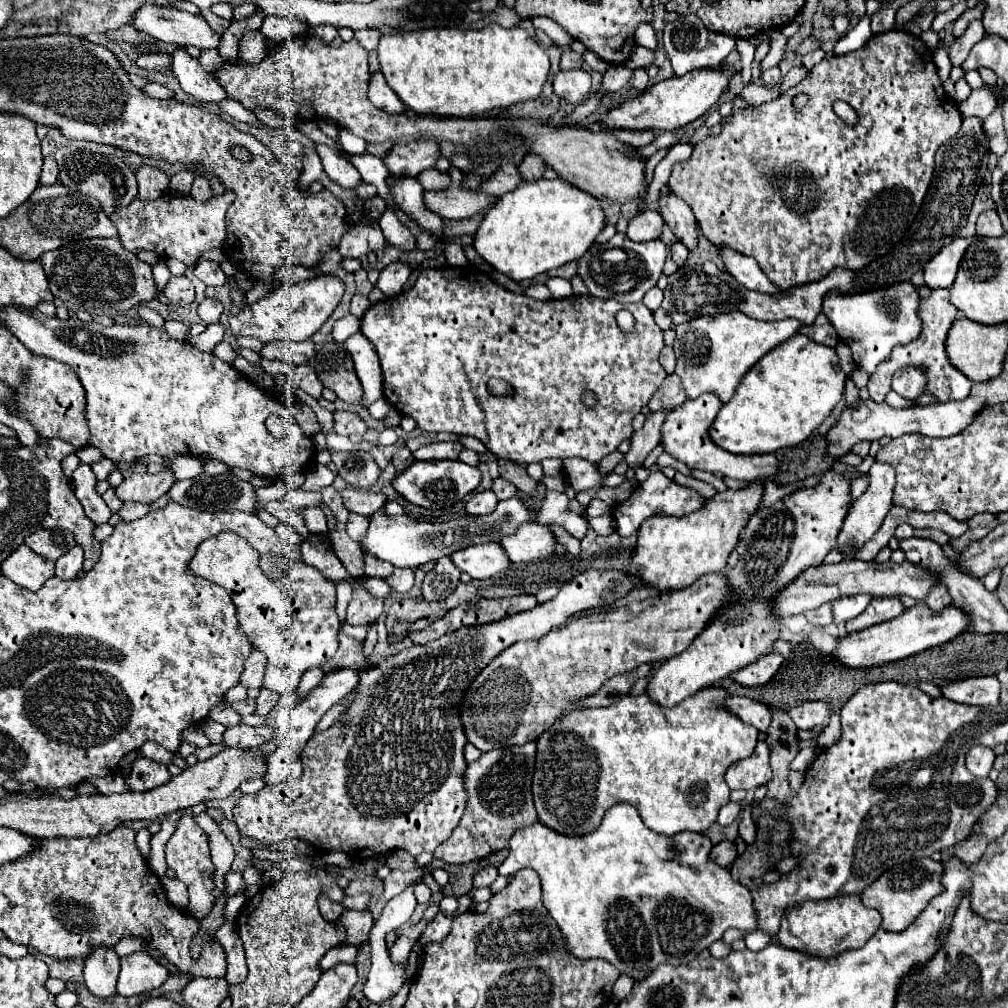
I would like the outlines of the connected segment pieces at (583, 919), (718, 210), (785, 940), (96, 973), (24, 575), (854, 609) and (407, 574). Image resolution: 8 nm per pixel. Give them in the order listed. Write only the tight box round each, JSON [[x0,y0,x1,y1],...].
[[497,802,757,980],[667,28,961,290],[777,896,881,958],[85,948,119,998],[1,544,55,592],[833,594,873,624],[387,568,413,592]]

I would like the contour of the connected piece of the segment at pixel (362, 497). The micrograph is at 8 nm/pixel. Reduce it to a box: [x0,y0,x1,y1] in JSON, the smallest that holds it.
[341,488,387,516]

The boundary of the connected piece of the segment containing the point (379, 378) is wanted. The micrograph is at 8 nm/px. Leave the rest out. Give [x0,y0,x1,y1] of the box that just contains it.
[345,332,383,406]

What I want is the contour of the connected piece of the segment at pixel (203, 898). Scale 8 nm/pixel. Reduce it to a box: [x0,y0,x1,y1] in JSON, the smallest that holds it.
[167,812,215,918]

